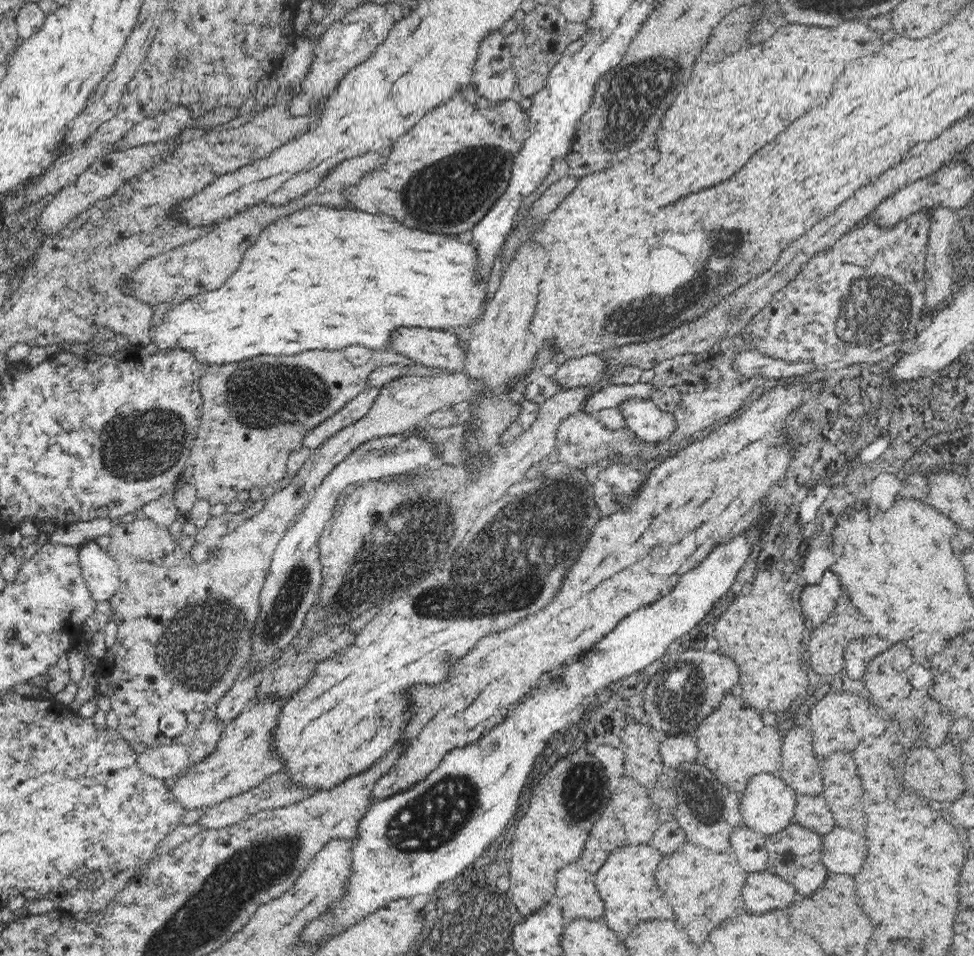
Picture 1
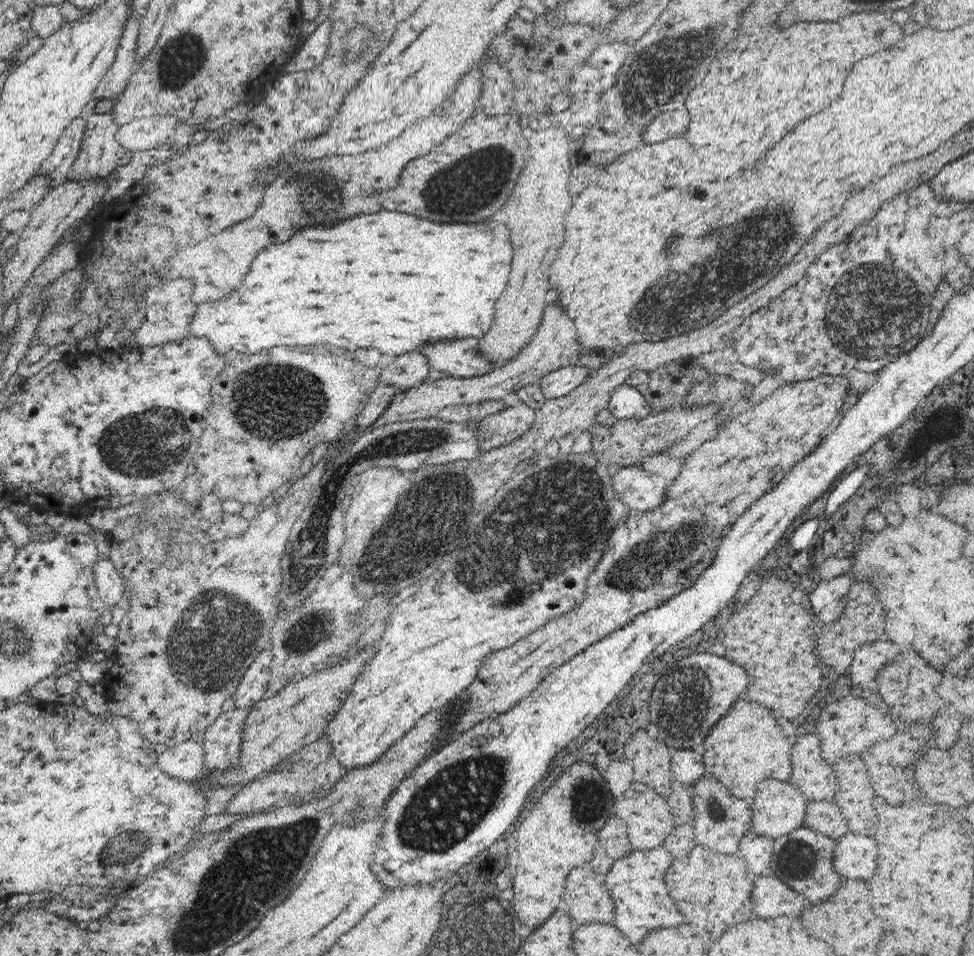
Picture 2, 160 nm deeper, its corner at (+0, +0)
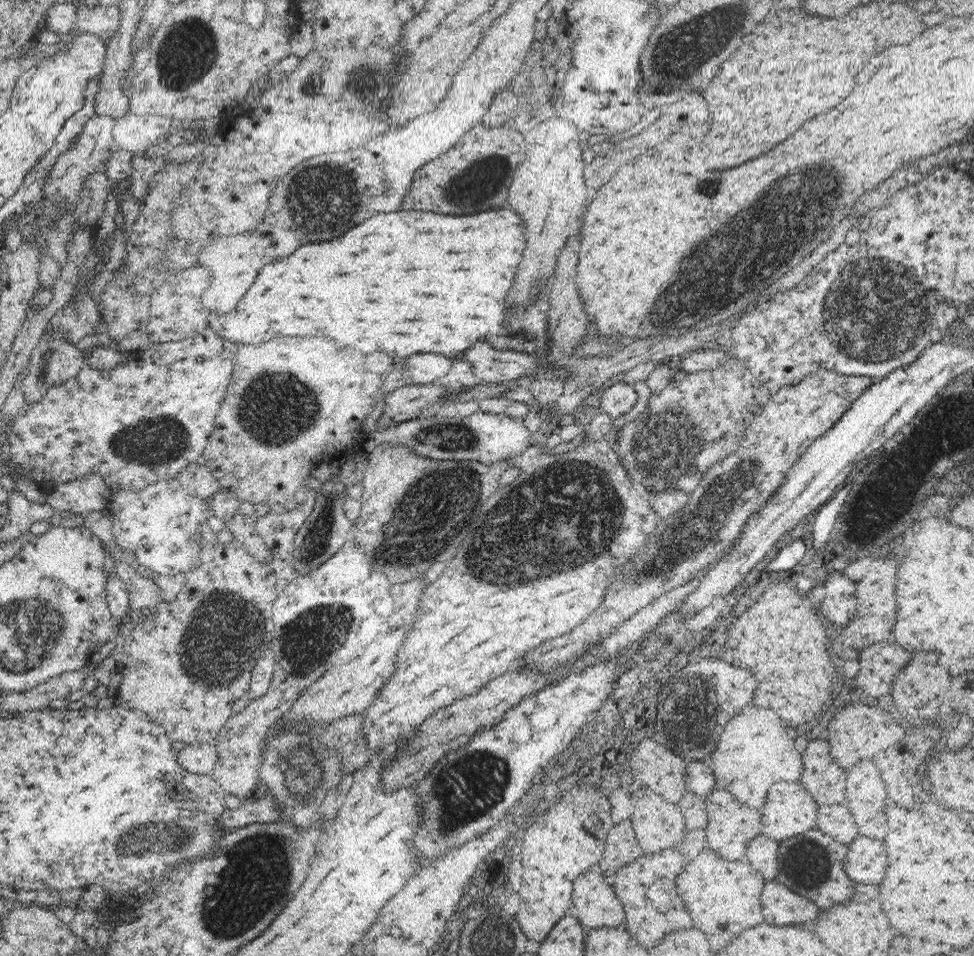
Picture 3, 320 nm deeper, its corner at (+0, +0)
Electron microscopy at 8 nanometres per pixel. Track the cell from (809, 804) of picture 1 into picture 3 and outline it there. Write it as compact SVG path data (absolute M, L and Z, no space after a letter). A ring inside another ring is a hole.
M846 790L836 792L838 800L832 800L830 804L818 804L818 828L832 836L834 840L842 844L850 844L858 836L858 826L854 822L854 814L850 812L850 802Z

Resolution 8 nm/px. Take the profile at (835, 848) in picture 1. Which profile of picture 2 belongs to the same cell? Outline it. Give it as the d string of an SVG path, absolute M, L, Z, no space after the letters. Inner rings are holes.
M846 834L846 838L840 838L834 852L834 868L842 881L837 892L842 890L842 884L848 882L848 878L872 878L876 868L876 856L878 846L872 838L864 838L860 834Z

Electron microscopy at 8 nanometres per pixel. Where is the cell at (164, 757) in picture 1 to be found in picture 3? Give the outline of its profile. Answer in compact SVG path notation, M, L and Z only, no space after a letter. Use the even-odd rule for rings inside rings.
M213 741L189 744L179 753L176 760L183 769L191 773L211 777L218 757L218 746Z

